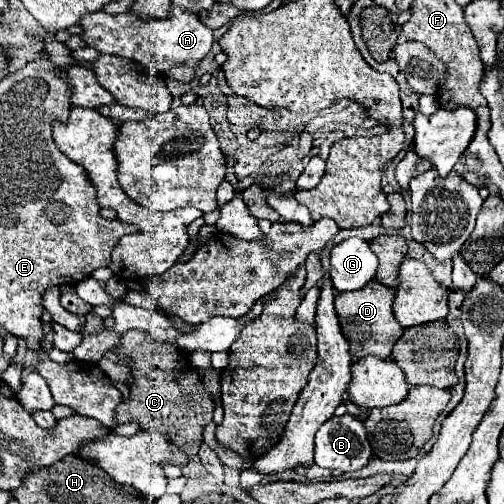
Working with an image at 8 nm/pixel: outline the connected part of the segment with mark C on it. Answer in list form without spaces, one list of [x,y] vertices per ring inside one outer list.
[[[141,330],[125,332],[119,338],[115,350],[127,356],[131,366],[131,394],[117,406],[117,422],[137,422],[143,430],[157,430],[169,436],[169,442],[191,460],[199,452],[203,426],[213,420],[213,400],[207,392],[205,382],[199,382],[201,396],[187,396],[185,388],[181,388],[177,382],[177,378],[185,372],[199,374],[197,368],[191,366],[191,354],[181,352],[181,348],[175,344],[161,344]]]

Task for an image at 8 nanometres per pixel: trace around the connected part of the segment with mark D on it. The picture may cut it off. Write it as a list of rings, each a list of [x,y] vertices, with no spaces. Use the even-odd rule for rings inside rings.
[[[371,280],[365,284],[365,288],[353,290],[353,292],[341,292],[335,296],[335,312],[339,316],[341,332],[345,340],[349,342],[349,352],[353,360],[359,360],[363,356],[379,356],[389,358],[393,344],[403,334],[403,328],[395,322],[391,306],[393,306],[393,290],[379,284],[377,280]]]

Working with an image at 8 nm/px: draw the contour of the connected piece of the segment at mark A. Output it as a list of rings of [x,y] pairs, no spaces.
[[[171,6],[169,18],[147,20],[147,22],[141,22],[131,12],[109,16],[101,10],[101,12],[87,14],[85,20],[81,20],[81,26],[85,28],[83,38],[89,46],[97,48],[103,54],[115,54],[141,62],[143,66],[157,72],[165,72],[173,64],[189,64],[191,68],[197,68],[199,60],[211,50],[213,44],[213,30],[203,26],[201,20],[191,12],[185,12],[177,6]]]

